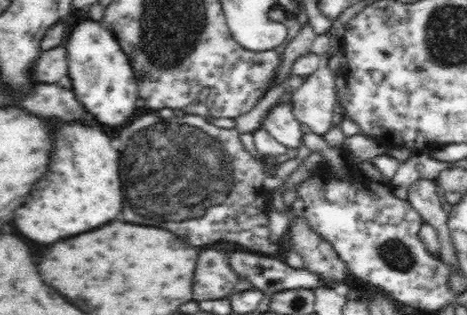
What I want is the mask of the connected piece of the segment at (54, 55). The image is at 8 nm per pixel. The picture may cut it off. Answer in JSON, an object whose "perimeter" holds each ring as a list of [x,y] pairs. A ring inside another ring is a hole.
{"perimeter":[[[65,44],[40,52],[32,70],[36,82],[58,83],[62,76],[69,74]]]}

